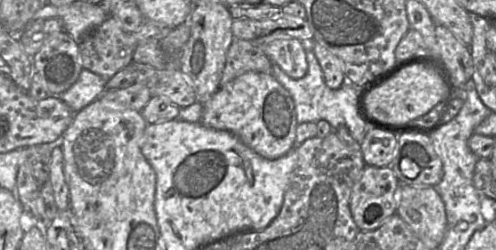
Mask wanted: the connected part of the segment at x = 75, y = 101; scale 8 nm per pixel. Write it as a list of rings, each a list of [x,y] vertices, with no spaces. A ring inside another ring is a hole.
[[[83,68],[78,79],[59,97],[75,114],[106,92],[107,81],[102,76]]]

